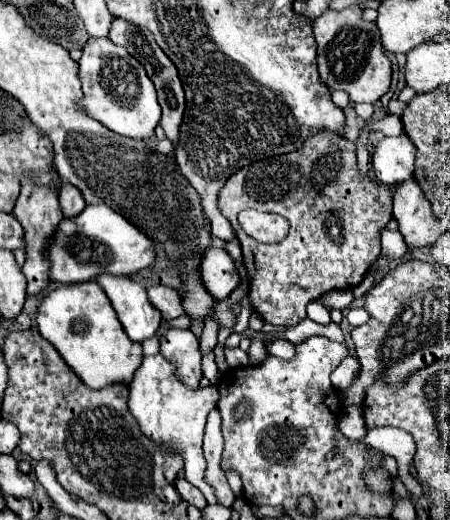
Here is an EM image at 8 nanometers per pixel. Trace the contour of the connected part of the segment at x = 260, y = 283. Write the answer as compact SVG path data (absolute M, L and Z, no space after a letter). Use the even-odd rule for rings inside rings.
M317 133L309 137L309 141L305 141L299 151L253 163L229 177L219 195L219 209L233 225L241 243L243 261L251 273L253 307L263 317L263 321L277 327L291 327L305 317L305 307L309 301L315 301L317 297L335 289L353 289L365 279L367 269L379 257L381 231L393 219L393 189L395 185L385 187L375 185L371 179L363 179L357 171L355 145L349 139L337 137L333 133ZM247 207L283 215L291 223L285 241L273 245L253 241L253 237L249 237L237 223L237 213Z

